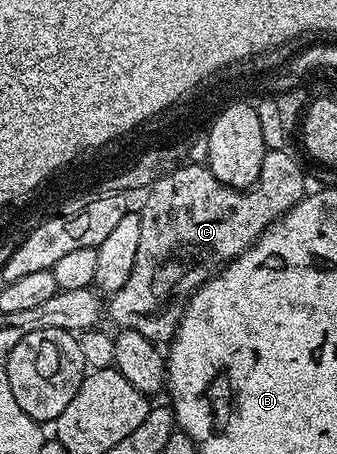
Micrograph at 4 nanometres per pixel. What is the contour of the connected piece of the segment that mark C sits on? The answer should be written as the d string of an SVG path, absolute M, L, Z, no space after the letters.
M285 150L266 151L259 178L250 188L227 186L219 182L219 178L215 178L215 174L211 174L204 163L188 162L150 185L143 196L145 205L139 208L139 251L135 254L135 266L131 266L131 278L127 278L127 286L123 286L108 301L109 316L118 324L118 329L130 328L154 342L172 341L189 297L196 292L197 287L248 250L270 224L274 224L288 208L295 206L306 195L305 176L287 153Z

